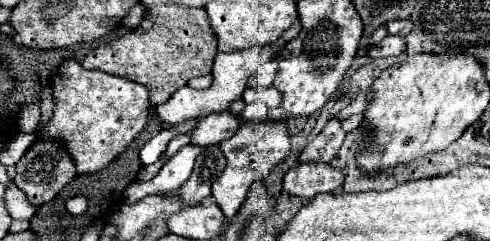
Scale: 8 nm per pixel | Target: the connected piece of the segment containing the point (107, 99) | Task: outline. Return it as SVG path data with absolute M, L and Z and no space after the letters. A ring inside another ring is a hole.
M65 61L51 77L55 87L55 109L45 129L43 139L63 137L79 173L93 173L109 165L133 139L147 126L152 107L149 91L143 85L121 79L101 71L81 69L79 61Z

